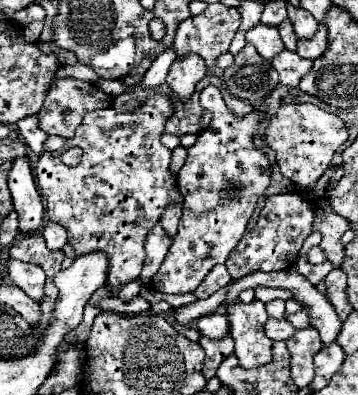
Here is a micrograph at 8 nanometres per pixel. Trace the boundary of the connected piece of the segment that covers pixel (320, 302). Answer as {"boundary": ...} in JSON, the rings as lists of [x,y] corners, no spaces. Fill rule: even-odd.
{"boundary":[[[293,268],[291,270],[281,270],[281,272],[271,272],[271,274],[265,274],[265,272],[253,272],[249,276],[243,276],[241,280],[233,280],[231,284],[227,284],[227,298],[223,300],[221,306],[229,306],[229,304],[235,304],[239,300],[239,294],[247,288],[257,288],[257,286],[273,286],[273,288],[287,288],[291,292],[295,292],[295,300],[299,300],[313,316],[313,326],[319,328],[319,334],[321,334],[321,340],[323,344],[331,344],[331,340],[337,338],[339,334],[339,328],[342,327],[342,321],[339,319],[335,308],[329,304],[329,300],[301,274],[297,274]]]}

